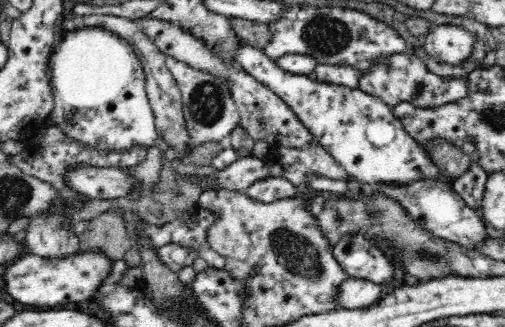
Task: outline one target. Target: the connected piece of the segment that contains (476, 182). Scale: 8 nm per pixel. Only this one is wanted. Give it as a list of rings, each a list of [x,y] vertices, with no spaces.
[[[473,160],[468,171],[453,180],[452,189],[466,202],[466,205],[472,208],[482,205],[487,172],[481,168],[481,165]]]

